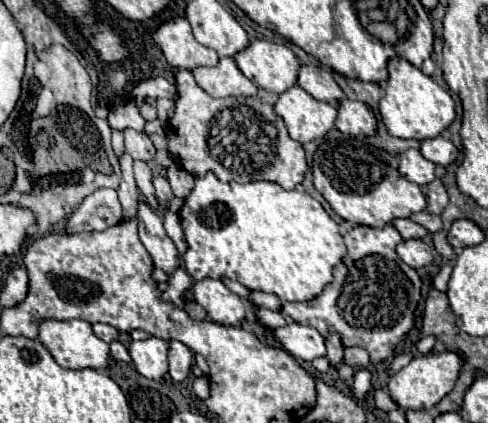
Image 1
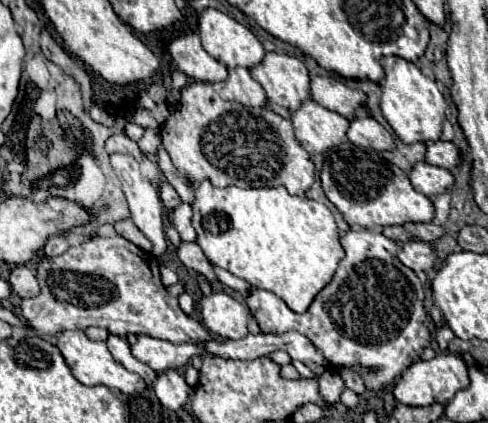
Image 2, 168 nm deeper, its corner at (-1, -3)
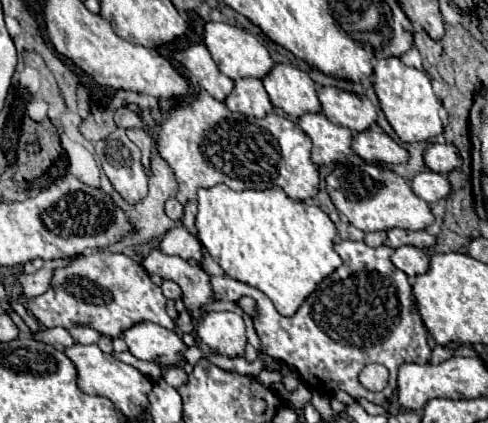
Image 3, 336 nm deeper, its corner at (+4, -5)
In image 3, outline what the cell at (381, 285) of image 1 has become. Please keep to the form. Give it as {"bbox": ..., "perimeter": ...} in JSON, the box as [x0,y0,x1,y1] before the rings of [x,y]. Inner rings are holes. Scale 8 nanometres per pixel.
{"bbox":[210,240,430,404],"perimeter":[[[342,240],[336,244],[336,252],[344,260],[342,266],[324,278],[290,318],[278,314],[264,292],[228,276],[210,278],[212,290],[218,300],[236,300],[240,296],[256,300],[254,328],[260,336],[262,350],[270,358],[292,364],[310,390],[330,396],[340,388],[352,398],[366,398],[374,404],[384,404],[384,400],[396,390],[396,374],[402,364],[430,362],[426,326],[418,314],[408,276],[390,262],[390,256],[394,254],[390,246],[372,248],[366,242]],[[372,362],[384,364],[390,370],[388,386],[382,392],[368,392],[358,382],[360,370]]]}

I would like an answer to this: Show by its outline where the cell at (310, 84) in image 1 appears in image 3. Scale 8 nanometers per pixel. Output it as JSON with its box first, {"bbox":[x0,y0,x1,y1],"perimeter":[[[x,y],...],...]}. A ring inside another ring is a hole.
{"bbox":[318,86,376,132],"perimeter":[[[320,86],[318,100],[322,104],[322,114],[330,118],[330,122],[346,126],[354,132],[368,130],[376,122],[376,110],[366,96],[362,98],[334,86]]]}

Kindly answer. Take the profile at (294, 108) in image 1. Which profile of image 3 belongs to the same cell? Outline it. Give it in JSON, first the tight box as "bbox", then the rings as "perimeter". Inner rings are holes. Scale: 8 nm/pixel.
{"bbox":[298,112,352,164],"perimeter":[[[308,112],[300,116],[298,126],[310,136],[312,140],[312,162],[314,164],[328,164],[336,162],[350,154],[352,132],[344,126],[330,122],[324,114]]]}

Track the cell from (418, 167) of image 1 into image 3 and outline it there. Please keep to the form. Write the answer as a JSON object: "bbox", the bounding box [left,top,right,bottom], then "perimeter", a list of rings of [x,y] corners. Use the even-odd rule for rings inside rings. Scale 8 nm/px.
{"bbox":[412,170,450,204],"perimeter":[[[424,170],[414,176],[412,190],[414,190],[414,194],[418,194],[418,198],[422,198],[430,204],[430,202],[438,202],[450,194],[450,182],[438,172]]]}

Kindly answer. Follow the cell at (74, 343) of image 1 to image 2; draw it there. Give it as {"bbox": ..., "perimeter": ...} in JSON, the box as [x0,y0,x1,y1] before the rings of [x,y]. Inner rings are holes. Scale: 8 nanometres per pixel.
{"bbox":[55,330,145,394],"perimeter":[[[63,330],[55,342],[55,346],[61,350],[63,358],[67,360],[67,364],[73,370],[73,376],[85,384],[85,386],[97,386],[103,384],[107,388],[115,388],[123,394],[141,394],[145,390],[145,380],[139,374],[129,372],[123,364],[119,364],[117,360],[113,360],[111,352],[107,350],[105,342],[93,342],[85,336],[83,330]]]}

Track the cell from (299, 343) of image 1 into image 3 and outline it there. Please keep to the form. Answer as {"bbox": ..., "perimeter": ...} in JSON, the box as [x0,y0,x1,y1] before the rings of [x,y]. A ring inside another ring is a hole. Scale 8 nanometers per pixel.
{"bbox":[122,322,188,366],"perimeter":[[[150,322],[136,324],[128,328],[122,336],[128,344],[128,350],[136,358],[144,362],[156,362],[160,366],[180,364],[184,360],[184,352],[188,350],[188,346],[176,332]]]}

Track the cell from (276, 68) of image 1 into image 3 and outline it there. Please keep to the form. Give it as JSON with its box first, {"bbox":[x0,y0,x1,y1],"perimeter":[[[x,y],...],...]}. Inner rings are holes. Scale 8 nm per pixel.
{"bbox":[262,64,320,118],"perimeter":[[[276,64],[262,82],[272,104],[286,114],[300,118],[306,112],[320,112],[314,82],[304,70],[292,64]]]}

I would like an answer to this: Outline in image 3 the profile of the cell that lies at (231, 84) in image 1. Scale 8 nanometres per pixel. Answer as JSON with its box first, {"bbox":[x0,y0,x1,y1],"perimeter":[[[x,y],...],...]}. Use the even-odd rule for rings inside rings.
{"bbox":[224,78,270,118],"perimeter":[[[238,78],[234,80],[234,90],[224,100],[226,108],[254,118],[264,118],[270,110],[270,98],[258,78]]]}

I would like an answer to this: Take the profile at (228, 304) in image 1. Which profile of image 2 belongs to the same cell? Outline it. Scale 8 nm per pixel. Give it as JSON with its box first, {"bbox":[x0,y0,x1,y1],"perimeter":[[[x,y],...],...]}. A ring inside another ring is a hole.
{"bbox":[201,292,249,340],"perimeter":[[[213,292],[201,300],[201,322],[217,338],[241,340],[247,336],[249,308],[225,292]]]}

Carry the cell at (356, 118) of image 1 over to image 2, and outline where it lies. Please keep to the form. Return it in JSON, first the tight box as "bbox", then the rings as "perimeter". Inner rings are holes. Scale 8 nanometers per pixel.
{"bbox":[347,116,395,150],"perimeter":[[[371,116],[365,118],[351,118],[351,126],[347,132],[347,138],[357,148],[373,148],[373,150],[391,150],[395,148],[393,136]]]}

